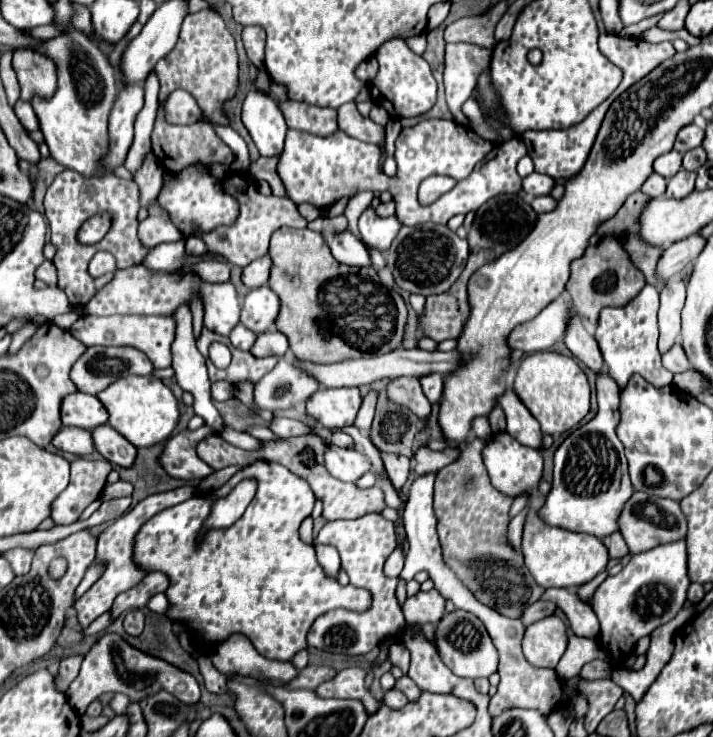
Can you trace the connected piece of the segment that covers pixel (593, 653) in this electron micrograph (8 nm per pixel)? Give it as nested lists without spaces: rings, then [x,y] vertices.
[[[569,631],[569,643],[567,643],[567,651],[563,653],[561,661],[557,663],[555,671],[559,677],[573,677],[567,680],[566,684],[575,693],[579,692],[577,683],[582,676],[579,674],[581,667],[593,659],[607,659],[607,651],[603,651],[603,647],[587,637],[577,637],[575,633]]]

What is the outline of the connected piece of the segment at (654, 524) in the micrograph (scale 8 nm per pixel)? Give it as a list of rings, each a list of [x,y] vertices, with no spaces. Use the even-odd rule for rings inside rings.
[[[635,491],[631,495],[631,499],[623,505],[623,511],[619,515],[619,531],[621,531],[631,553],[643,553],[655,545],[685,539],[687,521],[683,517],[677,501],[653,497],[653,495],[647,495],[643,491]]]

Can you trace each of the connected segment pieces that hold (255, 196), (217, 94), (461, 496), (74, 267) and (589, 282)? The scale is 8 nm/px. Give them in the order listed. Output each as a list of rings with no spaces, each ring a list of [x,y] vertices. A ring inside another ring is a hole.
[[[233,173],[233,175],[229,175],[227,189],[229,189],[231,195],[237,197],[237,201],[241,205],[239,219],[231,227],[219,227],[219,229],[203,235],[203,241],[207,243],[209,251],[227,257],[231,265],[245,267],[251,261],[263,257],[267,253],[267,247],[269,247],[269,237],[273,235],[275,229],[279,229],[283,225],[295,227],[295,229],[307,227],[307,221],[299,215],[297,205],[291,199],[287,199],[287,197],[265,197],[265,195],[261,195],[257,191],[255,179],[251,175],[247,175],[247,173]]]
[[[212,7],[185,17],[177,45],[155,65],[155,71],[161,83],[161,101],[173,89],[185,89],[197,99],[199,107],[209,119],[213,119],[215,123],[225,123],[225,117],[221,115],[221,105],[237,91],[239,61],[233,35],[227,31],[221,15],[215,13]]]
[[[469,435],[461,457],[437,473],[433,507],[443,561],[453,569],[457,579],[467,585],[475,599],[501,615],[515,619],[527,605],[535,603],[545,589],[535,583],[531,573],[525,573],[523,553],[507,539],[511,501],[511,497],[489,483],[487,469],[481,461],[479,437],[475,435]]]
[[[63,171],[55,177],[53,185],[47,189],[45,195],[45,217],[51,227],[51,245],[57,249],[53,257],[53,265],[57,267],[59,277],[57,285],[67,293],[69,303],[73,307],[87,305],[89,299],[113,277],[111,273],[107,273],[101,275],[99,279],[93,279],[87,273],[87,265],[99,249],[109,251],[117,259],[117,269],[137,265],[145,259],[149,249],[141,247],[137,239],[137,211],[139,211],[139,189],[135,181],[125,181],[117,175],[105,175],[103,179],[85,179],[75,171]],[[101,213],[111,215],[111,229],[107,231],[105,239],[101,239],[95,245],[77,243],[75,233],[81,227],[81,223]]]
[[[603,237],[595,247],[587,247],[583,257],[571,263],[571,277],[567,281],[567,291],[573,301],[575,313],[587,323],[589,329],[597,325],[599,311],[603,307],[621,307],[629,303],[639,289],[643,289],[645,277],[635,269],[615,237]]]

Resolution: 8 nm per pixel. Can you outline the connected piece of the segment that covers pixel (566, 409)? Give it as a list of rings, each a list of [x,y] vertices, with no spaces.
[[[537,351],[527,355],[517,369],[513,389],[531,415],[539,421],[541,433],[545,435],[561,435],[579,425],[581,419],[589,413],[591,387],[587,375],[575,359],[555,351]]]

